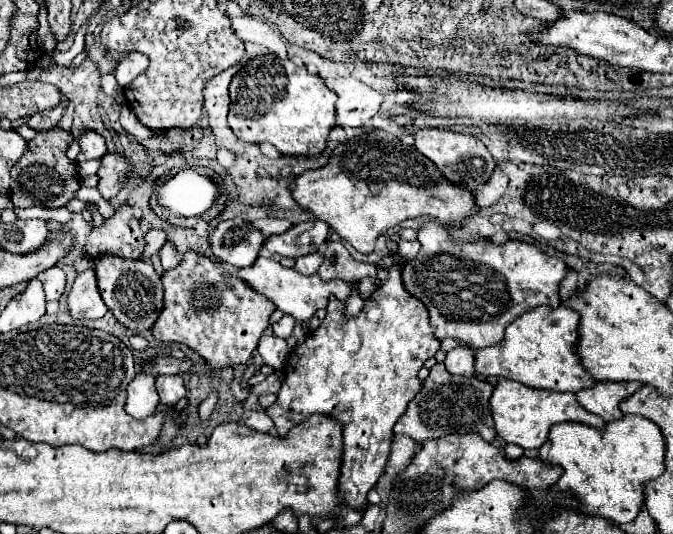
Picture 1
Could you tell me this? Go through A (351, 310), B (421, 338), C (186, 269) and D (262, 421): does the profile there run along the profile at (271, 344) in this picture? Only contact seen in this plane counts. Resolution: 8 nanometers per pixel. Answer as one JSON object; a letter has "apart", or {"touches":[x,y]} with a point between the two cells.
{"A":"apart","B":{"touches":[285,361]},"C":{"touches":[259,339]},"D":"apart"}

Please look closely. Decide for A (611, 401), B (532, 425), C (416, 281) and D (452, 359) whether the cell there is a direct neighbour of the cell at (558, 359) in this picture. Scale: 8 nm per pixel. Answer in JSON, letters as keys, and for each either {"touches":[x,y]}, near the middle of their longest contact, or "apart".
{"A":{"touches":[585,387]},"B":{"touches":[535,387]},"C":{"touches":[514,320]},"D":{"touches":[473,363]}}

